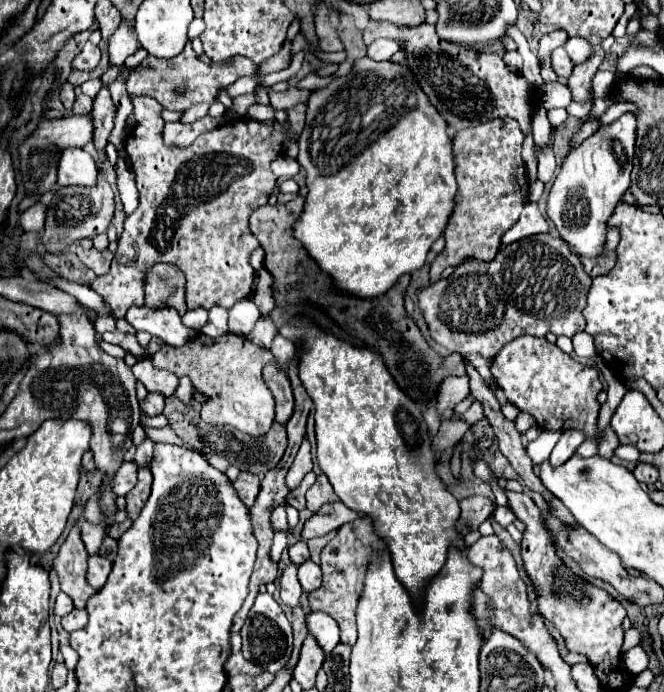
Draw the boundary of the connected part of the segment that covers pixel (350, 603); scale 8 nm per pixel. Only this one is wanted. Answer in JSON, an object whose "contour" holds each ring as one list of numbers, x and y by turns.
{"contour":[[356,518,354,522,344,524,336,538,330,540,326,544,326,548,322,550,322,586,314,592,310,592,310,606,312,610,318,612,326,612,330,614,338,626,340,626,340,642,342,644,354,644,356,642,356,606,360,602,360,594,362,594,362,584,364,584,364,574,368,570,368,560,372,554,380,554,382,550,386,550,384,540,380,540,374,530,372,530,372,522,370,518]]}

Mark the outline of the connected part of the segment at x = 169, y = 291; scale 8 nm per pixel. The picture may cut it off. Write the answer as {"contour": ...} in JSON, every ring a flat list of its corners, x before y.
{"contour":[[156,264,146,278,146,304,150,308,176,308,182,316,188,308,184,302,184,274,172,264]]}

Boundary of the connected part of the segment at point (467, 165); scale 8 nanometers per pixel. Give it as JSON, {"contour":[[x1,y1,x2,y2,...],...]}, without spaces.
{"contour":[[500,118,476,128,460,130,452,140,456,162,456,206,444,230,446,248,430,264,430,282,438,282,446,266,458,266,464,260,490,262,498,248,502,234,516,224,524,202,528,200,528,176,520,158,522,132,514,118]]}

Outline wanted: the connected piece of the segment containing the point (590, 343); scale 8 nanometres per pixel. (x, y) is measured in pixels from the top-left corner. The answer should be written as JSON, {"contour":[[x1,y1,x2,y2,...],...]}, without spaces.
{"contour":[[580,332,572,338,574,344,574,354,580,358,594,358,596,356,596,348,594,348,594,338,586,332]]}

